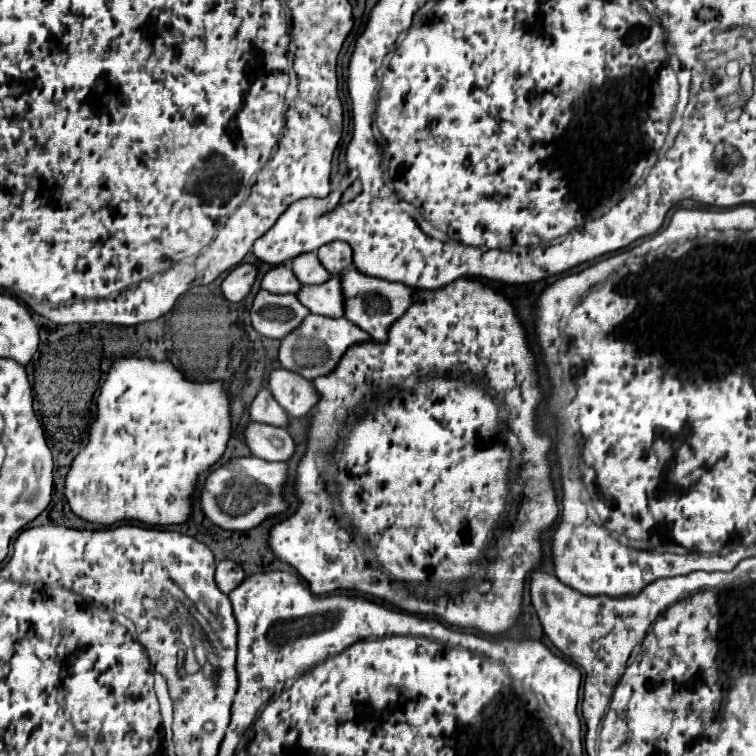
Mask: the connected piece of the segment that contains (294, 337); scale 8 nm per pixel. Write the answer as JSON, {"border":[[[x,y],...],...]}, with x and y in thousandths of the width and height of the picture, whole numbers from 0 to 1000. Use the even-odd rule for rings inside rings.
{"border":[[[410,415],[399,431],[389,439],[384,439],[373,455],[370,455],[370,479],[378,489],[386,489],[397,497],[402,497],[405,503],[415,503],[421,497],[437,495],[439,489],[444,489],[452,468],[458,468],[458,463],[466,455],[476,455],[476,452],[489,452],[492,447],[487,444],[487,439],[476,437],[471,429],[460,426],[458,421],[431,421],[431,418],[418,418]]]}

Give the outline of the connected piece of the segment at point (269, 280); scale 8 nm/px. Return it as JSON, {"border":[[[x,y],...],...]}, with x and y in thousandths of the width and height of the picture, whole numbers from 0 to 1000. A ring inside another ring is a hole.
{"border":[[[365,352],[360,354],[349,368],[347,368],[347,381],[354,384],[354,386],[370,386],[370,389],[392,389],[397,386],[397,373],[394,368],[389,365],[386,354],[381,352]]]}

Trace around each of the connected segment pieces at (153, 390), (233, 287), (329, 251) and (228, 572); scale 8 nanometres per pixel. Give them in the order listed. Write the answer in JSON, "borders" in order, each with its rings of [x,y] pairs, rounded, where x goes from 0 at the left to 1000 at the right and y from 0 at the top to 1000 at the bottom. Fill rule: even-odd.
{"borders":[[[[164,471],[164,474],[153,474],[143,489],[143,500],[132,513],[132,524],[127,532],[127,556],[119,563],[116,571],[116,587],[111,590],[111,595],[103,598],[103,603],[95,608],[93,622],[87,627],[85,635],[85,656],[87,664],[93,669],[93,675],[124,693],[135,693],[135,696],[148,696],[153,690],[164,690],[164,688],[183,688],[188,693],[196,696],[225,696],[225,693],[243,693],[254,685],[254,667],[257,667],[257,653],[259,653],[259,638],[262,630],[275,624],[296,601],[299,587],[307,577],[307,553],[304,553],[304,524],[299,519],[296,505],[267,505],[259,508],[249,500],[243,500],[241,492],[235,492],[235,487],[225,479],[206,479],[201,474],[183,474],[183,471]]],[[[315,349],[294,373],[294,386],[304,399],[317,399],[333,381],[341,365],[339,349]]],[[[439,320],[439,323],[429,323],[421,331],[421,341],[426,347],[426,352],[437,360],[437,362],[450,362],[455,360],[460,352],[466,352],[466,328],[458,320]]],[[[294,741],[286,751],[286,772],[296,786],[304,786],[323,765],[323,754],[307,741]]]]}

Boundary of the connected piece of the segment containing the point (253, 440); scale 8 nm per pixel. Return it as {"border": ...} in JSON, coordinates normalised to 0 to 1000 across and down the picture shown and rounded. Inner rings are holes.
{"border":[[[341,558],[328,561],[325,585],[333,601],[352,611],[378,611],[386,606],[392,595],[392,587],[381,569]]]}

